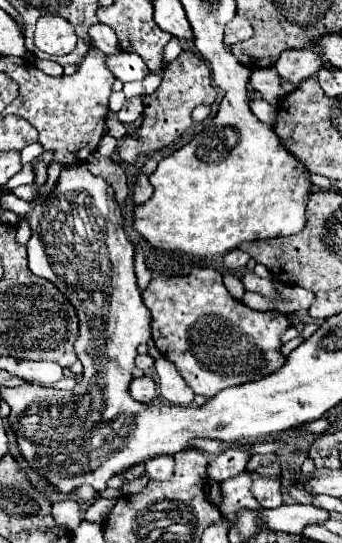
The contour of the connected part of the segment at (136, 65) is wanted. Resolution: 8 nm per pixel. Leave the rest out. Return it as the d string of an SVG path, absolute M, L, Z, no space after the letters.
M120 53L120 55L108 55L108 67L114 71L114 77L120 81L140 81L150 75L144 59L134 53Z

